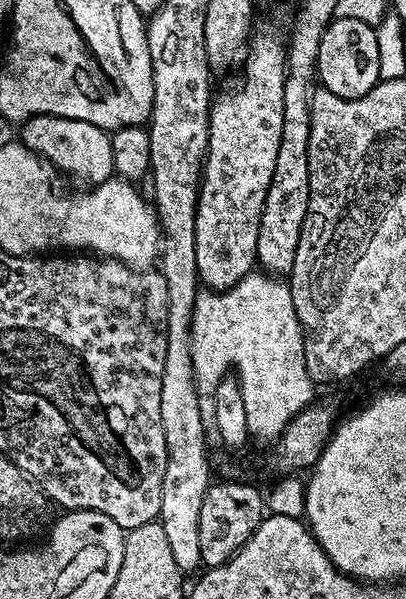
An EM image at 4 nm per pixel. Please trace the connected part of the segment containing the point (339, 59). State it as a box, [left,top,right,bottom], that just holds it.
[317,18,380,100]

